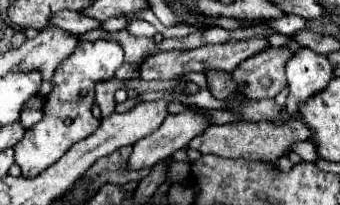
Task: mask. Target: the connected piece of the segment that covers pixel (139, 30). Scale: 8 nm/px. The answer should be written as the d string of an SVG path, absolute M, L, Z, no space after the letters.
M132 19L132 21L128 21L126 31L128 31L130 35L134 35L134 37L152 37L152 35L156 33L156 29L154 29L150 23L142 21L142 19Z

